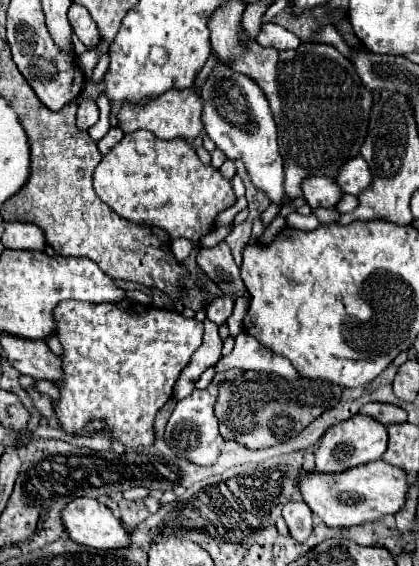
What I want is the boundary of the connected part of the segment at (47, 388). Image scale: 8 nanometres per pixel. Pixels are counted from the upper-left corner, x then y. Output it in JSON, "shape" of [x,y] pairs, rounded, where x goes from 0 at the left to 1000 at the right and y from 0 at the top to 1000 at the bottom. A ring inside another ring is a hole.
{"shape":[[[112,671],[84,673],[81,686],[95,694],[112,696],[124,705],[129,716],[138,712],[141,691],[122,675]]]}

